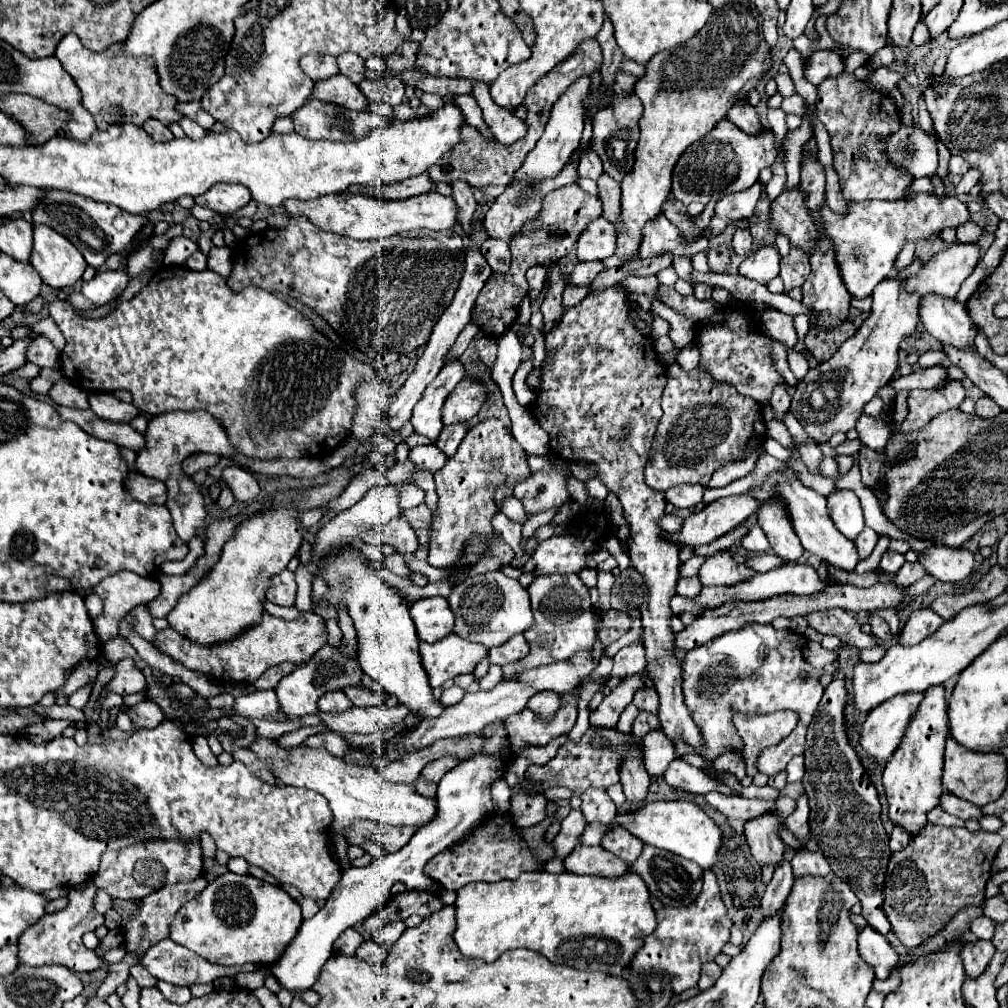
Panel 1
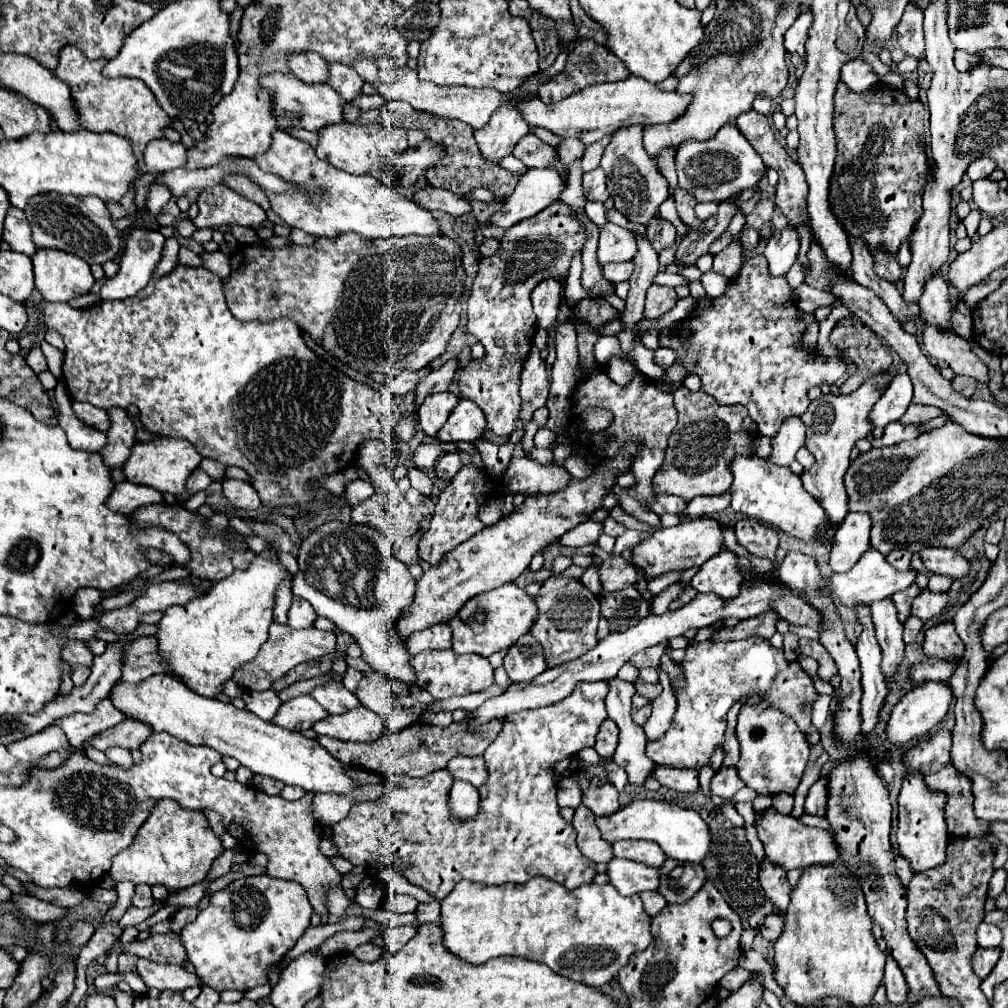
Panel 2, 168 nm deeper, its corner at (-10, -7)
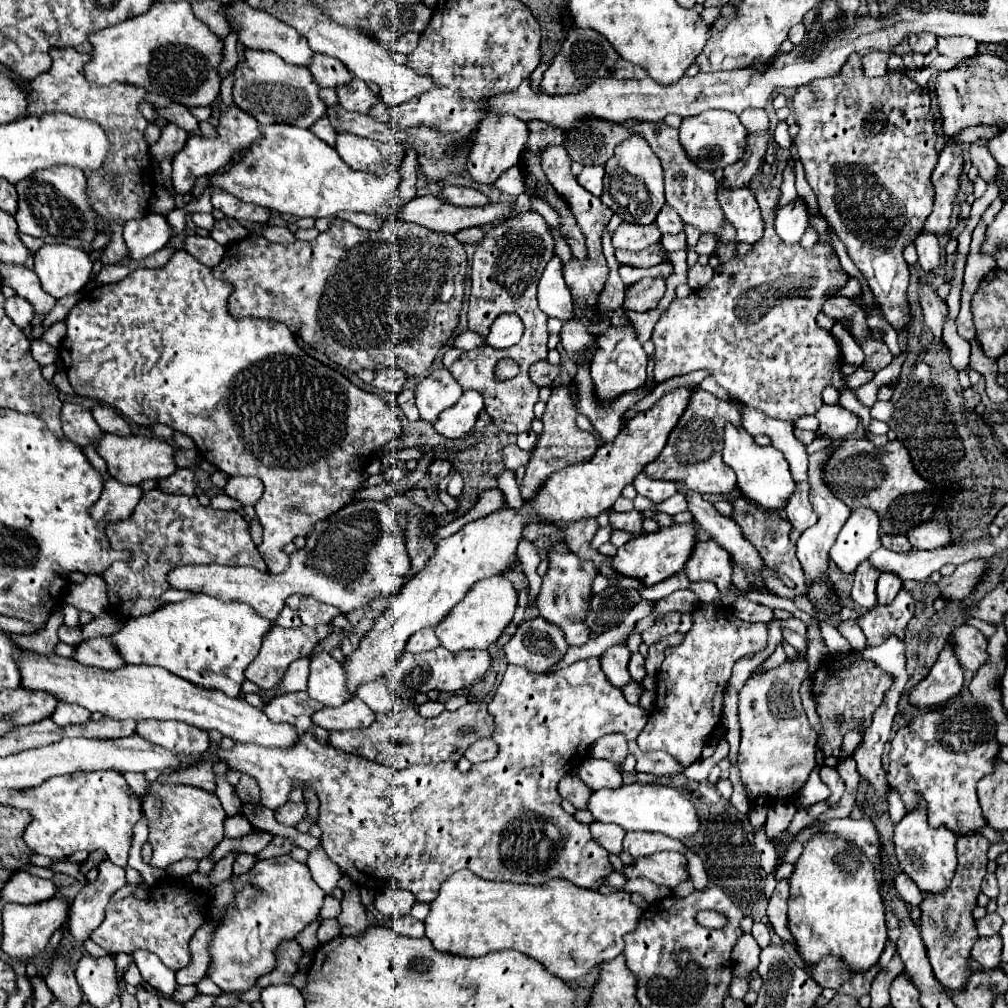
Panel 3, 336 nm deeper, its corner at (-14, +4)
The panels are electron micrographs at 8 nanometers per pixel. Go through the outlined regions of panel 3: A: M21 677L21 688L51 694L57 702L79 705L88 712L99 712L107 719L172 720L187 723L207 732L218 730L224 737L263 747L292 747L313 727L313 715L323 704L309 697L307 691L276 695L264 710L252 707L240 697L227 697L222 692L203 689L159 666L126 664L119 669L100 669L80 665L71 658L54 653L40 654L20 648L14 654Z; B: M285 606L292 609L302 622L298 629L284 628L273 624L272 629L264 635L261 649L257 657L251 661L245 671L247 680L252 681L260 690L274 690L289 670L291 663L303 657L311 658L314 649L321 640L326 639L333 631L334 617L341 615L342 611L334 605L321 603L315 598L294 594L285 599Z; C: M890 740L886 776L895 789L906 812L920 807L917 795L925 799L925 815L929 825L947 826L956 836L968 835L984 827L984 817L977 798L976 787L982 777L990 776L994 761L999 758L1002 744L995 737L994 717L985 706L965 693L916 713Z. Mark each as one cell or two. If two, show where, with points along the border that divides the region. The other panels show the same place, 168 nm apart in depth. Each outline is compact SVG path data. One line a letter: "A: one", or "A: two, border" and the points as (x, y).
A: two, border (264, 710), (264, 714), (270, 720), (274, 722), (287, 722), (300, 735)
B: two, border (302, 626), (314, 627), (317, 624), (331, 626)
C: one

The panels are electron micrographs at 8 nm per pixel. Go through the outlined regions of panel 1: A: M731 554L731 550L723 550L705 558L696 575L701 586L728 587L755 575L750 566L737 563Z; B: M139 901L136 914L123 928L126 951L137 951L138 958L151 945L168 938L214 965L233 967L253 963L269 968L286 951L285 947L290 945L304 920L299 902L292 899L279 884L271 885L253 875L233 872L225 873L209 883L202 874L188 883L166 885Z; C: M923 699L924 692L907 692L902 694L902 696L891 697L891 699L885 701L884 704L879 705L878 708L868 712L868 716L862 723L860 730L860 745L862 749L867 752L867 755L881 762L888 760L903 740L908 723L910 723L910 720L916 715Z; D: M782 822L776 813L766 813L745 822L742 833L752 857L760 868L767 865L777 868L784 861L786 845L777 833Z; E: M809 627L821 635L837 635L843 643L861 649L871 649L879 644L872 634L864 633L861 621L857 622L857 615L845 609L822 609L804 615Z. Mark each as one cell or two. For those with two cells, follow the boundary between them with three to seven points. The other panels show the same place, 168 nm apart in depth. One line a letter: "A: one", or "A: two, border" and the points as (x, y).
A: one
B: two, border (208, 883), (174, 914), (172, 923), (168, 927), (168, 937)
C: one
D: one
E: one

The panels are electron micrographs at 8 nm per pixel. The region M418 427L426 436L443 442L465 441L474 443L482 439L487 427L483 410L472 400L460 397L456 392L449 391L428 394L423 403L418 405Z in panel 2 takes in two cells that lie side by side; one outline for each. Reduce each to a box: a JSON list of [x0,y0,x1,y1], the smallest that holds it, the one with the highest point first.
[[418,391,460,439],[436,397,487,443]]

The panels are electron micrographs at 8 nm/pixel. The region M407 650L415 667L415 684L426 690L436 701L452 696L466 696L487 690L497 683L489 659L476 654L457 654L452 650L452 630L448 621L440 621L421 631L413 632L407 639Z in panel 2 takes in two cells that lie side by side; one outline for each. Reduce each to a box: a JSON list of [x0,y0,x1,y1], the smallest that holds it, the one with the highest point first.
[[407,621,452,656],[411,648,497,701]]

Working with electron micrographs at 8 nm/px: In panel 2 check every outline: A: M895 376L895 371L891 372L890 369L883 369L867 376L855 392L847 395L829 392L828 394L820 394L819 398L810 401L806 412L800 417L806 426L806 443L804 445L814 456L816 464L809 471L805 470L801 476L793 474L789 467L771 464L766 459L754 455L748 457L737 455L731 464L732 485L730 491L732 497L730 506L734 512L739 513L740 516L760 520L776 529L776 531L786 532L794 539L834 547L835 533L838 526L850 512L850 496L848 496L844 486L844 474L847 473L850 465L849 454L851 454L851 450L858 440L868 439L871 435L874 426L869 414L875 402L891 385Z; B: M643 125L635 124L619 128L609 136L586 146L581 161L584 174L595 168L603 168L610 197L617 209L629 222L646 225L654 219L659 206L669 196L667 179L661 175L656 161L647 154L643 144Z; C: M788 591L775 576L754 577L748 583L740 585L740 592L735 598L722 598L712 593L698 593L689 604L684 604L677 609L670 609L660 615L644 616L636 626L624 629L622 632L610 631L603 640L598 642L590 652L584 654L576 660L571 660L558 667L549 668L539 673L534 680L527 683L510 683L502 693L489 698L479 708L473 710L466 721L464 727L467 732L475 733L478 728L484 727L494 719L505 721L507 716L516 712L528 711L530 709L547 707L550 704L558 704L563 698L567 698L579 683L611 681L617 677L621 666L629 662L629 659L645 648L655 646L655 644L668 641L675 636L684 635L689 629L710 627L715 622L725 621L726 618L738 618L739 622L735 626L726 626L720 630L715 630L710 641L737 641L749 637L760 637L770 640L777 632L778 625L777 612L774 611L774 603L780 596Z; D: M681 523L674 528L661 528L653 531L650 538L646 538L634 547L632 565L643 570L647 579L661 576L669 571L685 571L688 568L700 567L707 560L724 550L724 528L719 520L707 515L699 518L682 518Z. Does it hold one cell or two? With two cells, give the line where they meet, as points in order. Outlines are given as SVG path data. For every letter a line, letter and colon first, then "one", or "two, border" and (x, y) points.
A: two, border (801, 476), (802, 485), (822, 507), (829, 520), (837, 527)
B: two, border (610, 135), (610, 140), (604, 148), (599, 161), (600, 166)
C: two, border (773, 610), (771, 609), (762, 614), (739, 620)
D: one

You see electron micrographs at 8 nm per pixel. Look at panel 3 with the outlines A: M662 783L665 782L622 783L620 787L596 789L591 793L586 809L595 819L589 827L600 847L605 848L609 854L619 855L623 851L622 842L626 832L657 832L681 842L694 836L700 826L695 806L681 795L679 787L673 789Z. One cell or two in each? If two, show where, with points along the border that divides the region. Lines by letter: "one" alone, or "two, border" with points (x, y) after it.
A: two, border (594, 821), (618, 824), (626, 831)

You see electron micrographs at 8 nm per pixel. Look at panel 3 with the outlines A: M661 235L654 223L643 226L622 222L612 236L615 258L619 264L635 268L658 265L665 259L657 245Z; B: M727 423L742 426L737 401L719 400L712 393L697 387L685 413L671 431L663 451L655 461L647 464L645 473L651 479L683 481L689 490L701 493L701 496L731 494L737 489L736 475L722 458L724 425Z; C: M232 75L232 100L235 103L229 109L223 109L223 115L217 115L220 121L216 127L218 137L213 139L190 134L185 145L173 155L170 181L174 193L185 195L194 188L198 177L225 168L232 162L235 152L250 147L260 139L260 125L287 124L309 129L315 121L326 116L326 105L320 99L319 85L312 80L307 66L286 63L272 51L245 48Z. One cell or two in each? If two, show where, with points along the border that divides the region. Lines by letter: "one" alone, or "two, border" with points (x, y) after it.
A: two, border (656, 244), (650, 244), (638, 250), (623, 248), (616, 250)
B: one
C: two, border (234, 103), (238, 108), (249, 113), (260, 124)

